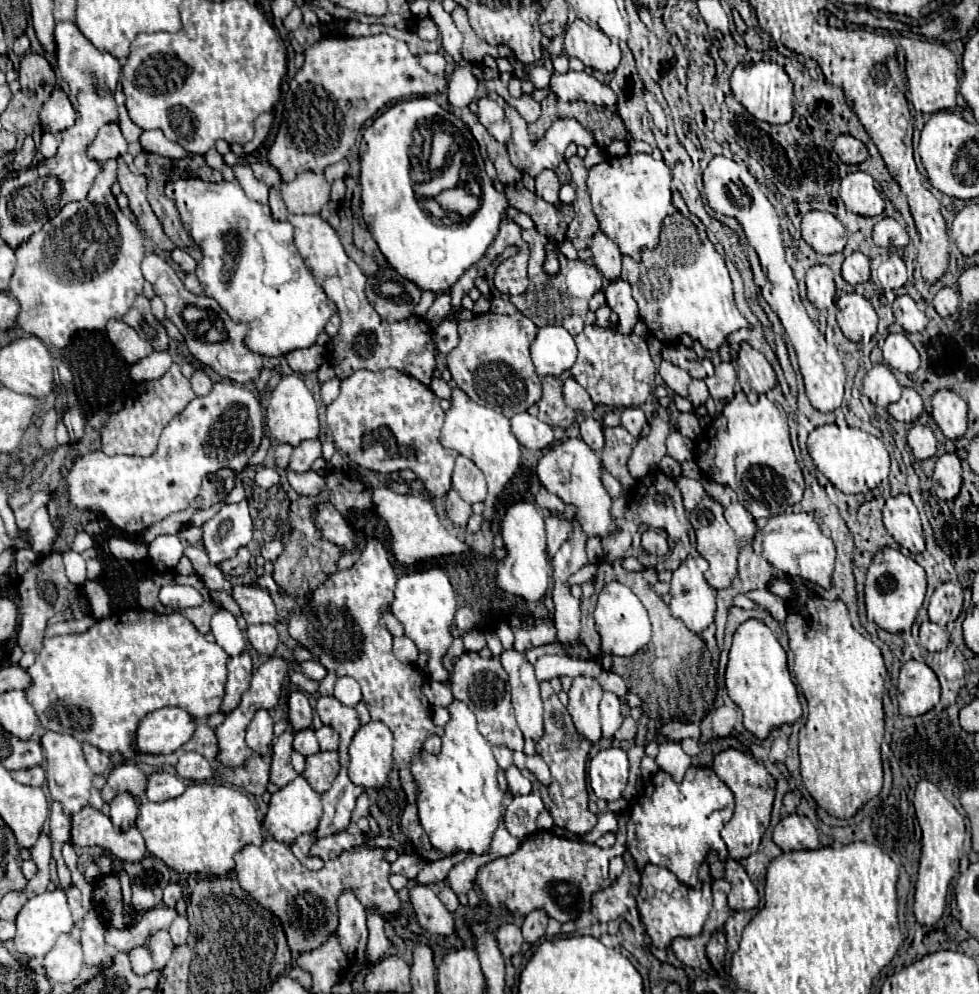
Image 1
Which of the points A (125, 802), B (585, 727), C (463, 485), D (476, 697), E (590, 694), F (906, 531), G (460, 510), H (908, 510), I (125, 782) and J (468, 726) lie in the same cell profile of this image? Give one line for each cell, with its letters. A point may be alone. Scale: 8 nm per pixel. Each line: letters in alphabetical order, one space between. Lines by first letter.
A
B E
C
D
F H
G
I
J

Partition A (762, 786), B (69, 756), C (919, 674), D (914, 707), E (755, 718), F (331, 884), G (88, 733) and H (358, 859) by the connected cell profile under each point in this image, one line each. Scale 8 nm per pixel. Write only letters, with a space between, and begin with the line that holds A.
A
B
C D
E
F H
G

